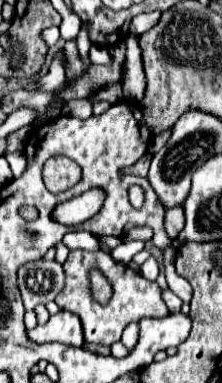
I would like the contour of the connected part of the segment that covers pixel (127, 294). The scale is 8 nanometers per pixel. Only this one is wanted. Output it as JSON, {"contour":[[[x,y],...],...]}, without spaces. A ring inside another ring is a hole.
{"contour":[[[72,250],[68,260],[64,262],[64,272],[66,272],[66,286],[64,290],[56,296],[56,304],[62,310],[70,310],[78,314],[82,320],[82,330],[84,330],[84,342],[86,344],[102,344],[102,346],[112,346],[114,342],[120,340],[122,330],[132,324],[140,322],[140,318],[164,318],[168,314],[168,308],[162,300],[162,290],[156,282],[148,282],[142,274],[132,270],[130,266],[118,264],[110,258],[106,252],[86,252],[86,250]],[[90,268],[100,268],[104,276],[110,280],[114,294],[106,306],[100,306],[90,298],[90,288],[88,288],[88,270]]]}

